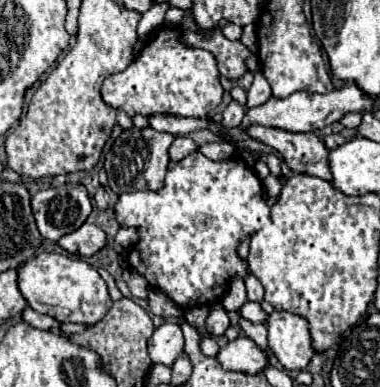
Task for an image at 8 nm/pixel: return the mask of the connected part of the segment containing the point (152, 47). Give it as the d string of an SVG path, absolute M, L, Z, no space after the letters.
M179 26L157 28L123 72L105 78L101 86L103 102L115 110L123 110L131 118L135 114L205 118L213 108L217 108L223 88L215 56L209 50L187 46L179 34L183 34Z

